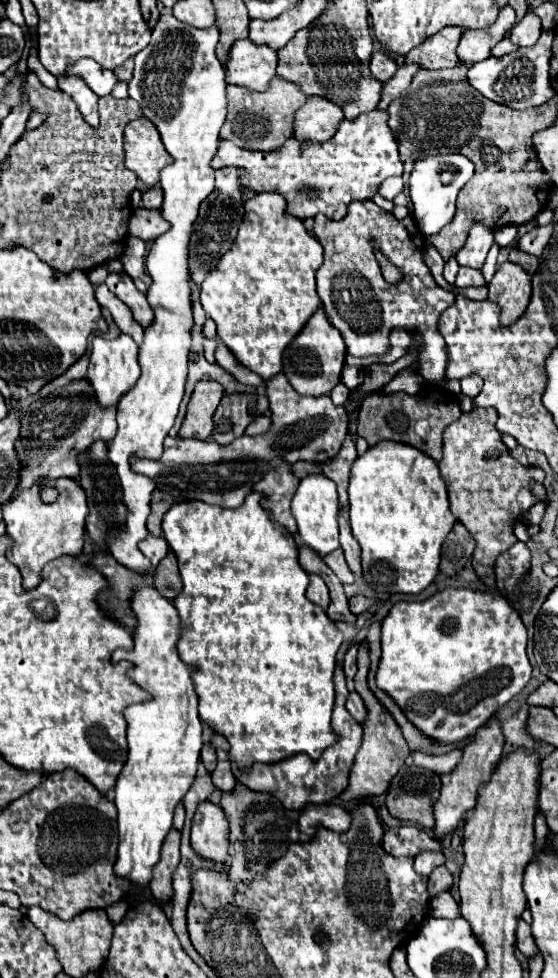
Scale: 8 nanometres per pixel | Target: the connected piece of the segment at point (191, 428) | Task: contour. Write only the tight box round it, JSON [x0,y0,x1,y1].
[180,379,224,439]

